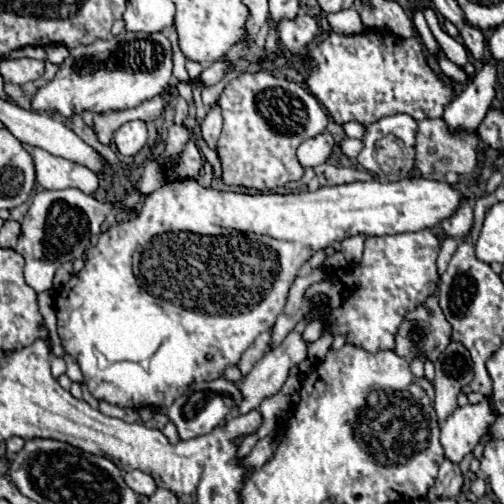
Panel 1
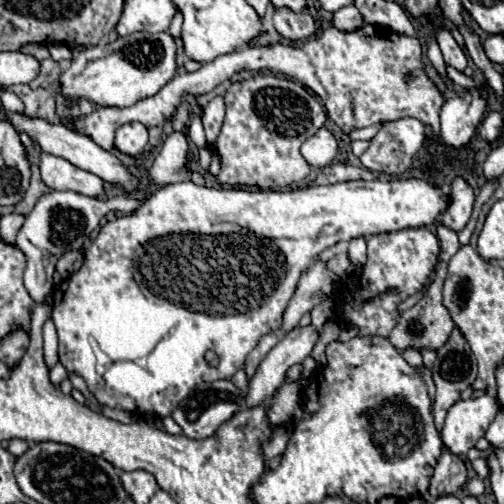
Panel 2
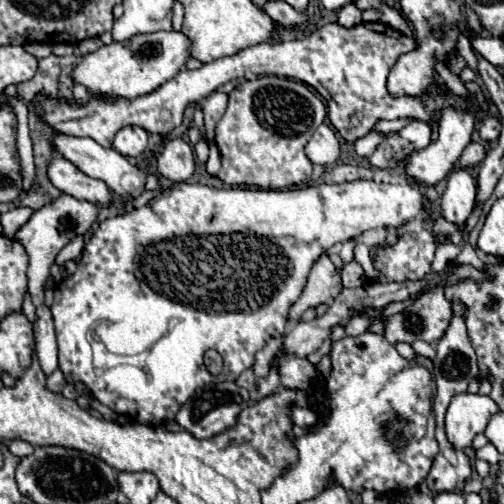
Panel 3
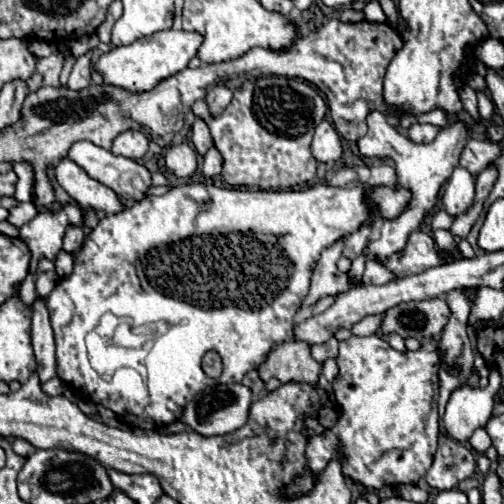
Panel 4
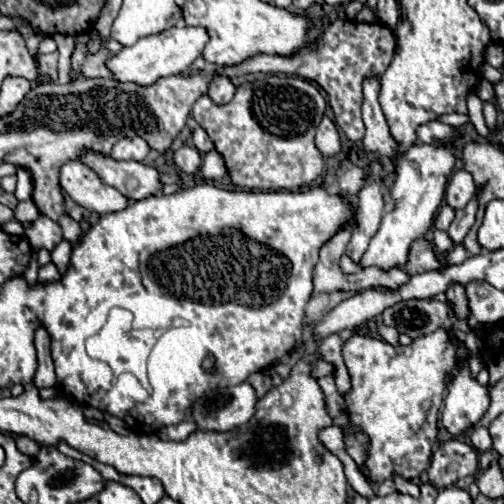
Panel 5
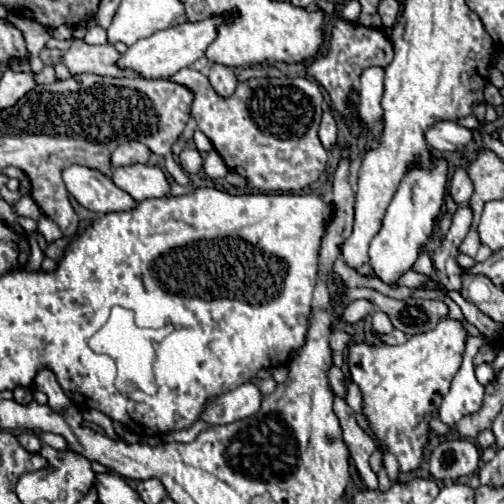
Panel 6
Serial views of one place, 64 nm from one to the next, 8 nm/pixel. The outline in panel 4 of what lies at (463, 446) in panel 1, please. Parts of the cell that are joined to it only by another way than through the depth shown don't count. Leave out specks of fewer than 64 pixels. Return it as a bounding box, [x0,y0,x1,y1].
[442,368,500,442]

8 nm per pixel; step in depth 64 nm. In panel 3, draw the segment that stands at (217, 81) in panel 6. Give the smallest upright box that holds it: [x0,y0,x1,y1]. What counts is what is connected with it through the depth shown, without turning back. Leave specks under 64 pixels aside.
[200,92,228,140]

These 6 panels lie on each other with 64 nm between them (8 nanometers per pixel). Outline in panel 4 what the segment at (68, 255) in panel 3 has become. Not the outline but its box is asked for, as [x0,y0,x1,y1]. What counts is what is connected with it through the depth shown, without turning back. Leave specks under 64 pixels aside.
[62,226,84,254]

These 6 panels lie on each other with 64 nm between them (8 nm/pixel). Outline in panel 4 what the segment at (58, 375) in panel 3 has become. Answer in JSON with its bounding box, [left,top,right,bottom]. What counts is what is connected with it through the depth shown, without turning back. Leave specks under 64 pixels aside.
[42,376,64,396]

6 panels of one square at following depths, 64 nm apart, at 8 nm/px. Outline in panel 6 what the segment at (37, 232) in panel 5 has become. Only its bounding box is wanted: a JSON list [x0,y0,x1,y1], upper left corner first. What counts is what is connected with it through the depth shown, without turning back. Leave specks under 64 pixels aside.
[38,216,64,242]

